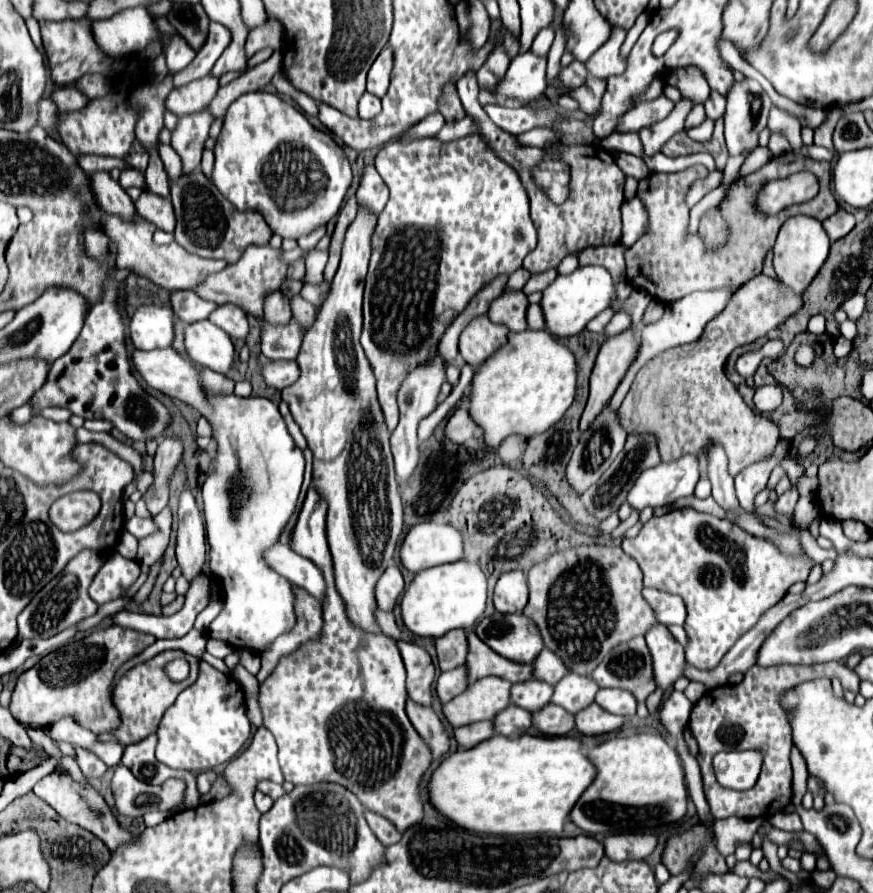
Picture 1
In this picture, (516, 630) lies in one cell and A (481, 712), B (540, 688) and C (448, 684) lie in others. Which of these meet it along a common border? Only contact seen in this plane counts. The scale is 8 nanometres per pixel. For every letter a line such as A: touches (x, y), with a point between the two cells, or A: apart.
A: apart
B: apart
C: apart

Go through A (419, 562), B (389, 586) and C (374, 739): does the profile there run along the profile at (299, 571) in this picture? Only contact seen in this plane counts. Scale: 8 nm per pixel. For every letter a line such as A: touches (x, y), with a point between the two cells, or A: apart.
A: apart
B: apart
C: touches (317, 567)

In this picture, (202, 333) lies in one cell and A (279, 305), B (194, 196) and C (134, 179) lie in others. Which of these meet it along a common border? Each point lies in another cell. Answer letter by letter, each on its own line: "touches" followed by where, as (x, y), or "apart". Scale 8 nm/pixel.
A: apart
B: apart
C: apart

